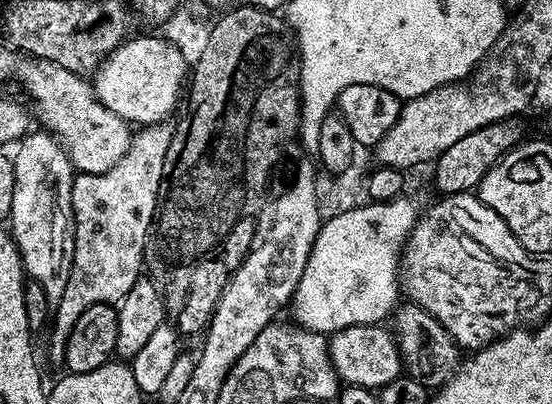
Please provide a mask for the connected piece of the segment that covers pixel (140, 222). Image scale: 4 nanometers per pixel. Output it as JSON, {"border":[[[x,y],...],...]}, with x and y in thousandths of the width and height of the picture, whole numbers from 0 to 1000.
{"border":[[[306,302],[264,307],[239,329],[239,356],[217,406],[190,428],[134,433],[132,587],[136,629],[129,688],[114,738],[100,748],[92,782],[96,834],[89,842],[89,891],[105,906],[118,899],[118,849],[143,797],[143,777],[158,757],[174,752],[217,755],[219,740],[259,683],[263,599],[284,530],[284,498],[292,480],[295,401],[310,361],[315,309]]]}

